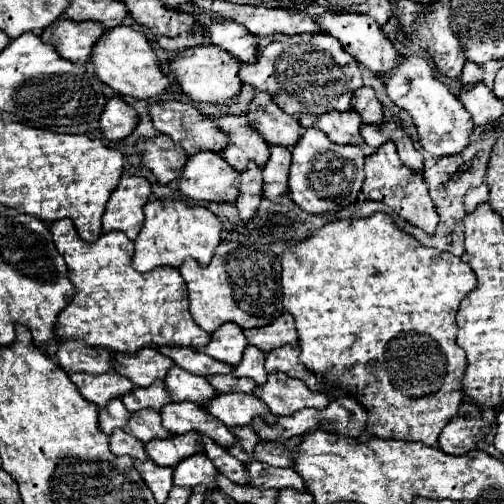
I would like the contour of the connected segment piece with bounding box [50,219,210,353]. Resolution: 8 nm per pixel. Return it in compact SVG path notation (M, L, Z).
M58 219L50 223L50 233L58 253L64 257L68 267L68 279L72 281L76 295L68 303L64 311L60 311L56 321L56 335L60 339L76 339L84 341L92 347L108 347L120 353L136 353L142 347L152 345L178 345L178 347L204 347L210 339L206 331L202 331L190 311L188 311L188 291L178 269L172 267L154 267L148 273L138 273L132 267L132 241L122 231L102 233L98 241L88 243L80 239L76 227L70 219Z

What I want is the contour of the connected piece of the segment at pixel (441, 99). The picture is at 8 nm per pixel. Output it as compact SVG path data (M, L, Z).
M404 57L400 61L400 65L392 71L388 71L388 75L382 77L386 83L386 91L388 97L402 109L408 111L408 115L412 117L416 129L418 129L418 141L420 145L438 157L446 157L446 155L458 155L462 153L468 143L470 143L470 135L474 133L474 123L470 113L466 111L466 107L460 103L458 97L454 97L448 87L434 77L432 67L416 57Z

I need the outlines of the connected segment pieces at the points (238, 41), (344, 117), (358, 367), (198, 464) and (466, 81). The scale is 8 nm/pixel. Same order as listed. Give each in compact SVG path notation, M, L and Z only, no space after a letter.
M224 19L208 27L208 37L212 45L224 47L228 53L236 55L242 63L254 63L258 55L258 39L244 25Z
M332 111L328 115L300 115L298 117L302 127L314 127L324 131L332 143L338 145L362 145L362 135L360 135L360 125L362 119L356 115L356 111L348 113L338 113Z
M386 213L370 215L368 219L340 219L326 223L324 227L316 229L312 239L306 239L300 245L290 247L284 251L282 259L282 291L284 291L284 309L294 315L296 329L298 329L298 343L300 343L300 363L310 369L322 383L322 393L334 401L334 391L342 389L348 397L356 397L356 401L368 411L366 431L374 437L382 439L404 439L404 441L418 441L424 445L436 445L440 431L446 427L448 419L458 411L462 403L462 389L460 379L466 367L466 355L456 343L456 311L460 301L476 289L476 275L468 263L452 253L428 249L420 245L414 237L402 233L396 223Z
M198 453L188 459L182 459L174 467L174 485L180 485L180 487L206 485L208 489L214 489L216 475L218 471L212 465L212 461L204 453Z
M466 61L464 71L462 71L462 77L460 77L462 85L476 85L476 83L482 81L482 77L484 77L482 67L476 65L476 63L472 63L472 61Z

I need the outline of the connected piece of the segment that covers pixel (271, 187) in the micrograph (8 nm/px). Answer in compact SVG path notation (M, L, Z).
M270 147L270 159L264 165L264 197L278 203L288 193L288 169L292 157L286 147Z

